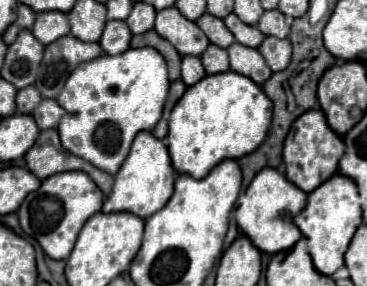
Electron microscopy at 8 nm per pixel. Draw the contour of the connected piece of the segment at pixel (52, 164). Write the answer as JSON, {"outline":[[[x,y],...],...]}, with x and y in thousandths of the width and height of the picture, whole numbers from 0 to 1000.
{"outline":[[[117,455],[101,483],[101,497],[90,503],[90,517],[74,531],[68,545],[74,587],[106,622],[123,629],[144,608],[161,601],[188,601],[188,594],[221,594],[232,608],[243,608],[243,622],[275,657],[275,671],[286,685],[302,678],[308,657],[308,615],[259,587],[253,573],[243,573],[226,552],[193,545],[161,497],[161,469],[155,455]]]}

